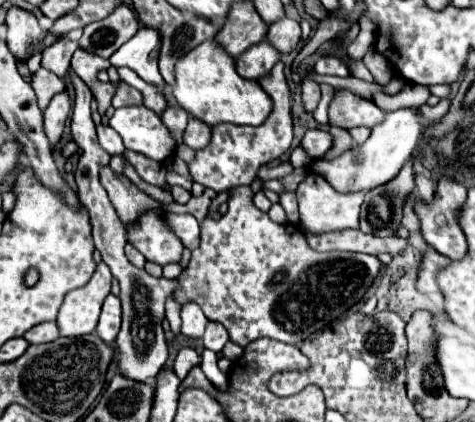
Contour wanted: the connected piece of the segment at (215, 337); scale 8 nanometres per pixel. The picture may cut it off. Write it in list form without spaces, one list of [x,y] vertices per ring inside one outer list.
[[[209,322],[203,334],[203,344],[205,348],[213,350],[213,352],[221,352],[221,348],[225,346],[225,342],[229,340],[227,330],[219,324],[219,322]]]

